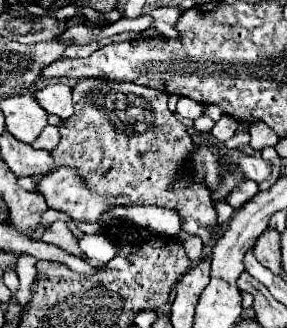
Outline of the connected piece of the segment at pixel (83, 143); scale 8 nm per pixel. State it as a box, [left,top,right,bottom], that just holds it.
[51,79,217,243]

